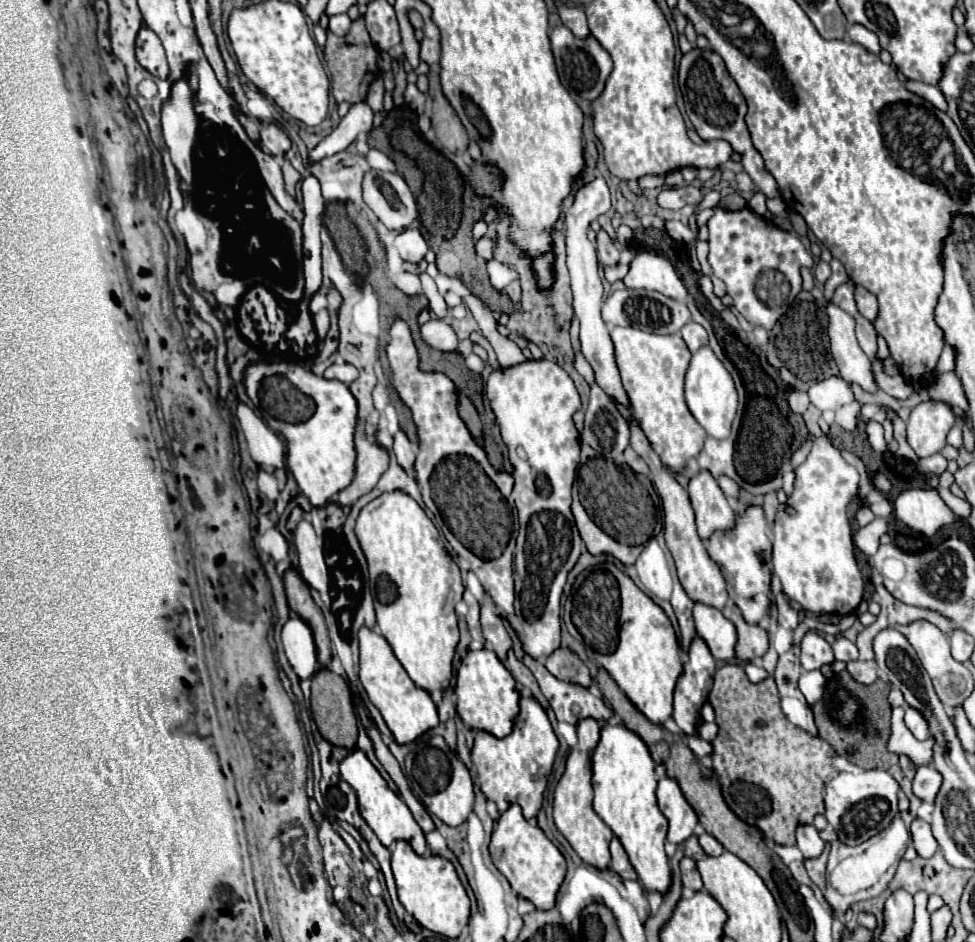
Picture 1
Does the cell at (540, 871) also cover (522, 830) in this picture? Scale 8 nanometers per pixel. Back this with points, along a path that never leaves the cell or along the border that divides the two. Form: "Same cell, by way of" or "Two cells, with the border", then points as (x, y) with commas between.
Same cell, by way of (535, 856)

